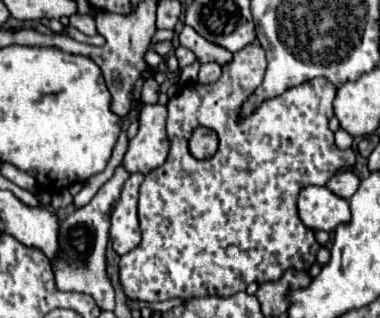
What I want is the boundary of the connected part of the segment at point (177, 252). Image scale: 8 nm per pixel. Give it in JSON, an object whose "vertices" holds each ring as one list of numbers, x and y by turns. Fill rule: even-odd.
{"vertices":[[256,42,248,44,246,48,242,48,240,52,234,54,234,58,230,60,230,64,224,64,222,66,222,76,212,82,212,84,190,84,186,88,182,88,182,92,178,96,174,96,170,102,168,102,168,138,170,138,170,154,168,154,168,160,146,174,142,186,140,186,140,202,138,202,138,218,140,218,140,228,142,228,142,242,138,248,134,248,132,252,128,252,126,256,120,258,120,286,124,290,124,294,128,298,134,298,134,300,148,300,148,302,158,302,158,300,170,300,170,298,182,298,182,300,190,300,190,298,202,298,202,296,220,296,220,298,228,298,228,296,234,296,236,292,240,290,246,290,246,286,250,282,272,282,272,280,278,280,284,270,288,268,296,268,296,270,308,270,314,262,316,262,316,252,320,248,320,244,316,242,314,238,314,232,310,228,306,228,302,224,302,220,298,218,298,210,296,210,296,198,298,198,298,192,310,184,316,184,316,186,324,186,338,170,342,168,352,168,354,166,354,160,356,160,356,154,354,150,338,150,336,144,334,144,334,134,332,130,328,128,328,120,334,116,334,108,332,108,332,102,334,102,334,96,336,96,336,86,330,84,330,80,326,78,314,78,306,84,300,84,296,88,288,88,286,92,282,92,280,96,276,98,270,98,270,100,264,100,250,116,242,118,240,116,240,108,242,104,248,100,248,96,262,84,262,76,264,76,264,70,266,70,266,56,264,56,264,50,262,46,258,46],[198,126,206,126,206,128,212,128,216,134,218,134,218,150,212,158,208,160,196,160,190,150,188,150,188,140,192,136,192,132,198,128]]}

